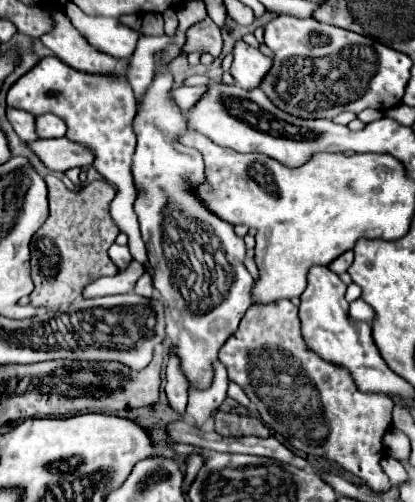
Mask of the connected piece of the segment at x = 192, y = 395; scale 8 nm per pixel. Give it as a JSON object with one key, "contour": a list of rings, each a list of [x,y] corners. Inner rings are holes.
{"contour":[[[216,362],[212,386],[208,390],[188,390],[188,408],[186,408],[188,420],[196,428],[202,428],[210,418],[212,410],[220,408],[220,404],[226,400],[226,392],[228,392],[228,376],[224,366]]]}

